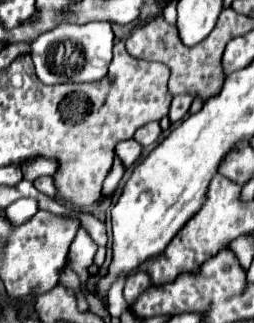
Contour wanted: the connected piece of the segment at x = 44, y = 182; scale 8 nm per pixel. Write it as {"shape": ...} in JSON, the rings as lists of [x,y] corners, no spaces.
{"shape":[[[37,177],[37,179],[33,181],[33,185],[35,185],[41,193],[45,193],[45,195],[49,195],[49,197],[55,197],[55,185],[53,185],[53,179],[51,179],[51,177]]]}

